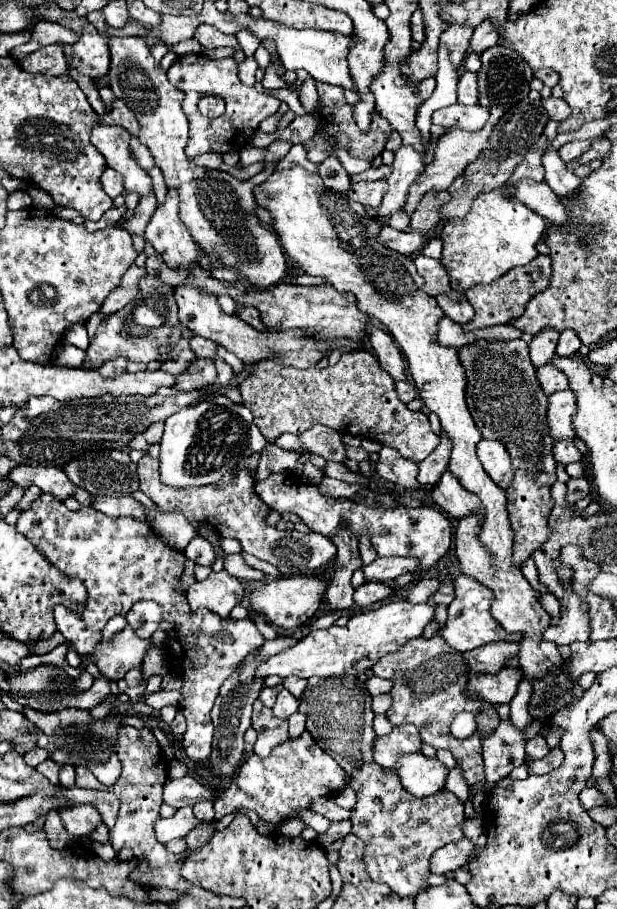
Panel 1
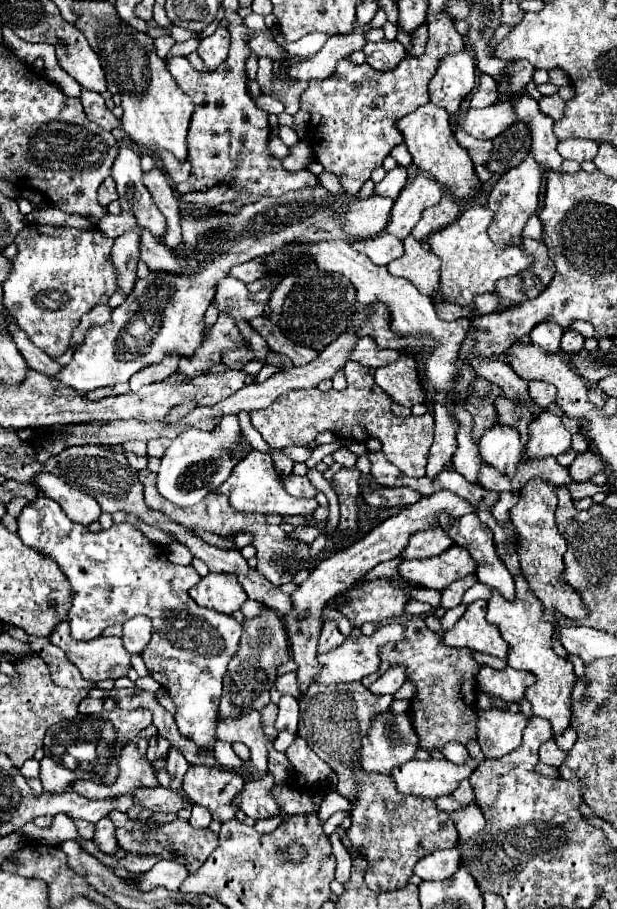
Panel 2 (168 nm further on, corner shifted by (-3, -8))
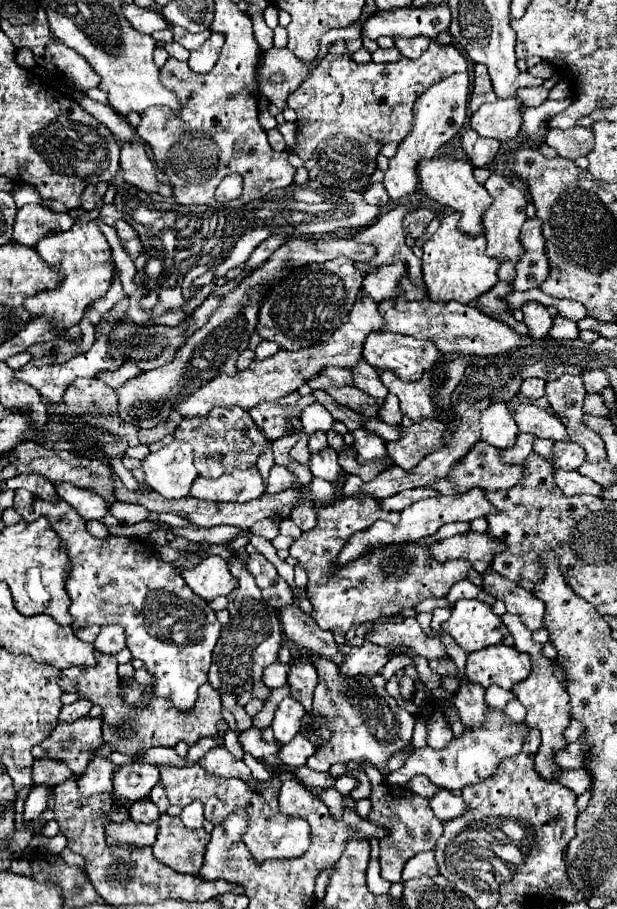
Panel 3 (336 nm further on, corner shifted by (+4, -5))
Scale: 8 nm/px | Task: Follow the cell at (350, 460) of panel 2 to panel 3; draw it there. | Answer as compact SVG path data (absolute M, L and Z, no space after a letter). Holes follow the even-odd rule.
M316 431L310 439L308 439L308 449L310 449L310 453L320 453L320 451L324 451L328 447L328 441L326 441L326 433L322 433L322 431Z

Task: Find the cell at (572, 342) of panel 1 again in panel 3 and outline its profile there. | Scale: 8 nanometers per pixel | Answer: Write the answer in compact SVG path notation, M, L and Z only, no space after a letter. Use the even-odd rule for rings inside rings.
M556 315L556 317L554 317L552 331L550 331L550 337L556 339L556 341L576 339L576 337L578 337L578 325L576 325L576 321L566 319L566 317L562 317L562 315Z

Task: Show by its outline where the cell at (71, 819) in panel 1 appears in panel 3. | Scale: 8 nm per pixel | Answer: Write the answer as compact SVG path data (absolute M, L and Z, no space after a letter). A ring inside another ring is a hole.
M132 819L124 823L108 823L106 825L106 839L110 847L116 845L136 845L136 847L148 847L156 841L156 823L136 823Z

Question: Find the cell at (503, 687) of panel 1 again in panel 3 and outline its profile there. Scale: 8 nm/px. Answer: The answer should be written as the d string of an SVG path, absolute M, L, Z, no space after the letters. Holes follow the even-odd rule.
M504 645L480 649L468 655L466 675L472 683L480 683L484 689L498 685L510 691L512 685L530 675L530 657Z

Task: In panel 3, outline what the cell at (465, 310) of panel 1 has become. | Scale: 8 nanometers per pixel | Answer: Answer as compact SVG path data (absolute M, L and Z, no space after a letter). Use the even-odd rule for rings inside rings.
M512 397L506 405L512 417L516 419L520 431L532 433L536 437L546 437L552 441L570 441L566 427L546 409L540 409L538 405L532 403L522 403L516 397Z

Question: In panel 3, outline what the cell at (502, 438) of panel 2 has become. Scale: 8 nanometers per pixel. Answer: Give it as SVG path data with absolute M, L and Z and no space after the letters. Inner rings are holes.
M494 403L482 413L480 431L482 431L482 441L498 449L508 449L516 441L518 425L512 419L506 403Z

